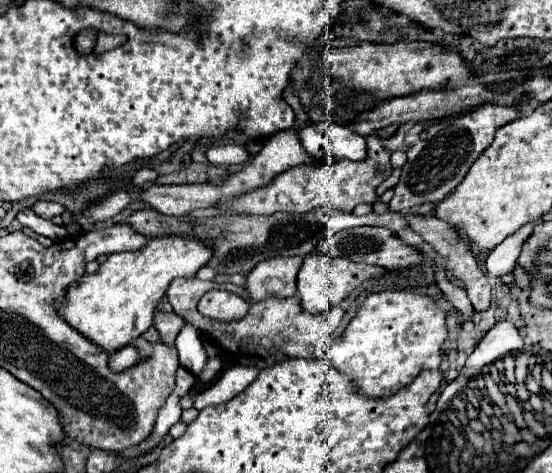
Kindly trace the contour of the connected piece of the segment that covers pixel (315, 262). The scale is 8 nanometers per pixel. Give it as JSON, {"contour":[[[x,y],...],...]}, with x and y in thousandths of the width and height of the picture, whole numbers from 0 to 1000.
{"contour":[[[563,533],[560,541],[553,541],[553,554],[538,581],[538,624],[545,626],[545,647],[556,660],[578,664],[578,660],[589,660],[596,647],[614,647],[632,626],[636,613],[643,613],[650,600],[687,579],[694,575],[690,567],[679,567],[679,562],[639,554],[630,545],[601,545],[582,533]]]}

